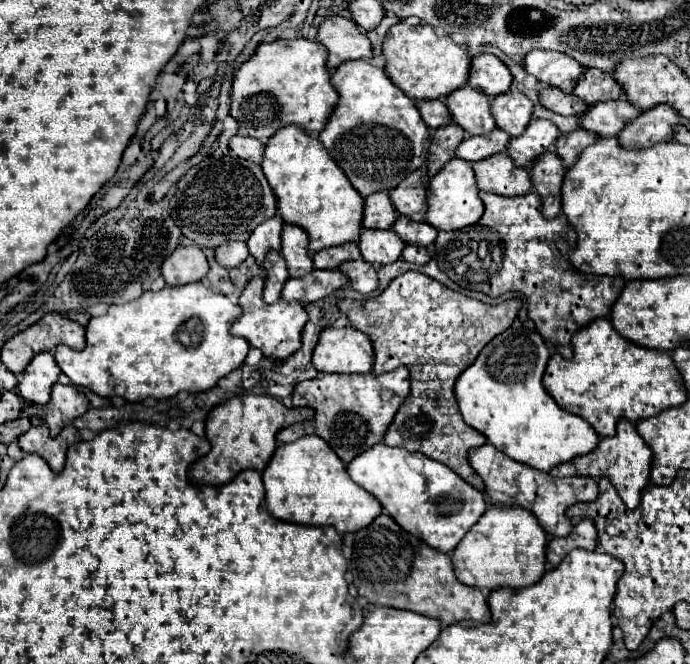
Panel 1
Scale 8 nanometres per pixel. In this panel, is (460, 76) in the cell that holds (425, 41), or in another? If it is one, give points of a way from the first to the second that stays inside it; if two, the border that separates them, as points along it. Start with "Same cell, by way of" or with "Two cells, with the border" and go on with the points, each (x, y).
Same cell, by way of (421, 42), (433, 56), (443, 69)

